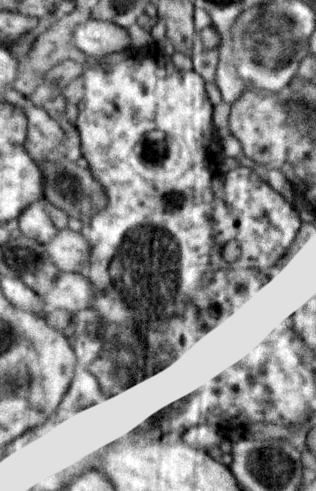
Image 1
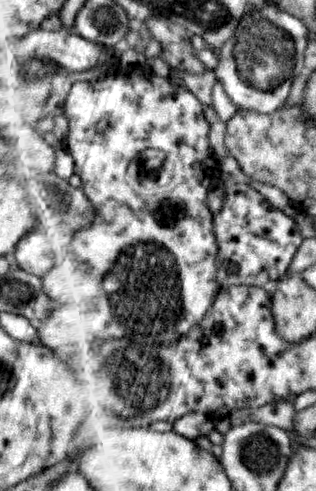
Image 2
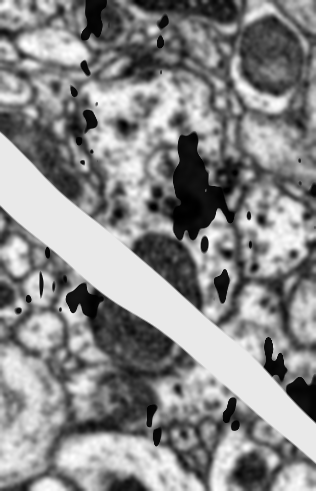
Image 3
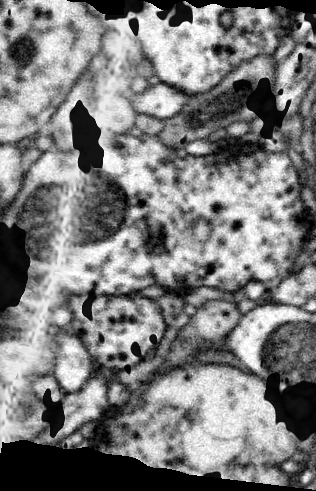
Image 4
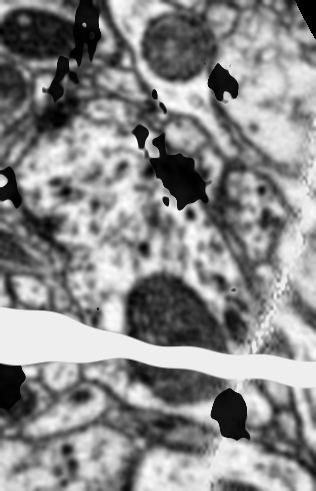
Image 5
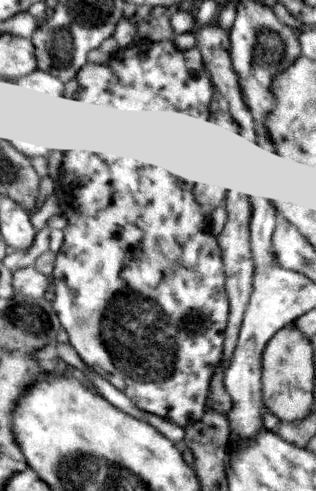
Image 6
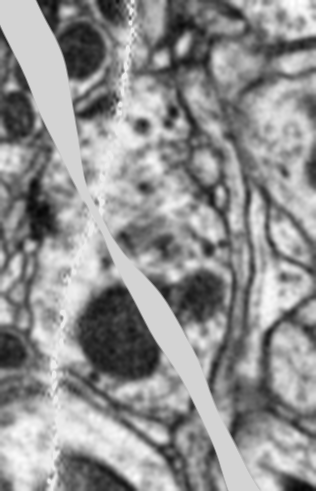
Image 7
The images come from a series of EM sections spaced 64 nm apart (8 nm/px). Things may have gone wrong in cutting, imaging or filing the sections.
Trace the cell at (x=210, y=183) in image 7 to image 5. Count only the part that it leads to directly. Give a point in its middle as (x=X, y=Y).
(x=186, y=135)

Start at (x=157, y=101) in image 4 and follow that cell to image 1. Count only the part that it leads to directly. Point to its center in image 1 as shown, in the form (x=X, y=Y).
(x=36, y=224)

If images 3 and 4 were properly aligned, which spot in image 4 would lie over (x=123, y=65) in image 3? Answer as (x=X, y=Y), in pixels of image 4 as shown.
(x=308, y=206)

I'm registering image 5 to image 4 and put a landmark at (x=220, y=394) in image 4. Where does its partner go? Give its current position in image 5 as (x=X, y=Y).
(x=251, y=93)

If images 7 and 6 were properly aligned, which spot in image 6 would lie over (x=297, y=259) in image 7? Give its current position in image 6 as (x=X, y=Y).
(x=301, y=269)

